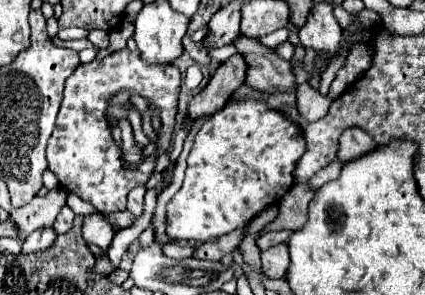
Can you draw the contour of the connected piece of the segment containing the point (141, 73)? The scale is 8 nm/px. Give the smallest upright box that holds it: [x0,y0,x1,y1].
[46,49,180,213]

